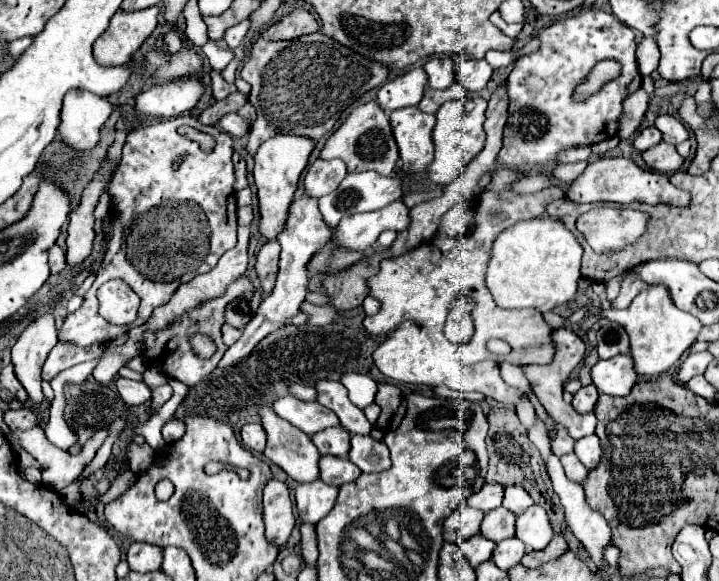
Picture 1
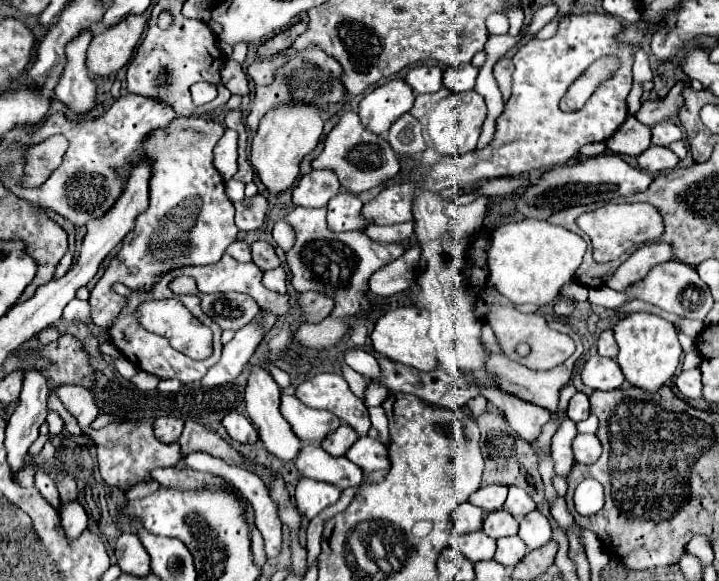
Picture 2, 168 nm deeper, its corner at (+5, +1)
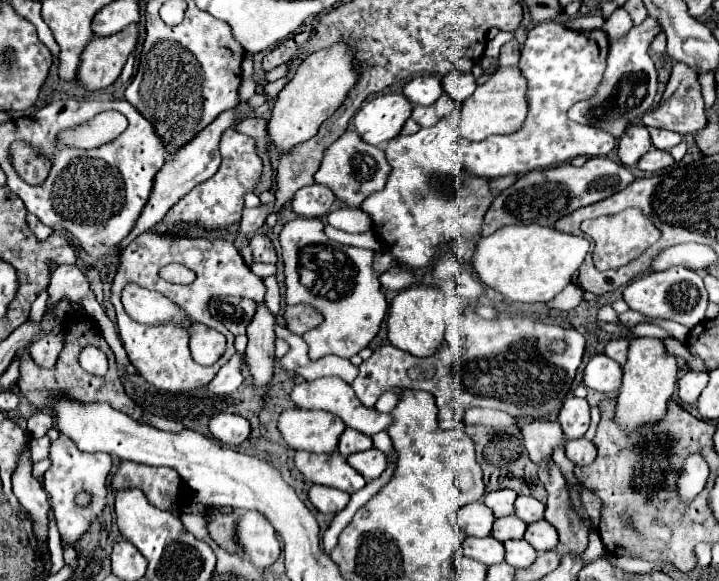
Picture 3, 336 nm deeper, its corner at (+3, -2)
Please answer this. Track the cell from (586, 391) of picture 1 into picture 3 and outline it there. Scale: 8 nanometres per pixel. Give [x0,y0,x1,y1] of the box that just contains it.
[559,398,589,438]

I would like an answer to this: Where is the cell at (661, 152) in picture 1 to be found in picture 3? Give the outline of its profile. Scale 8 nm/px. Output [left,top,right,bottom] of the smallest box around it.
[637,148,675,174]

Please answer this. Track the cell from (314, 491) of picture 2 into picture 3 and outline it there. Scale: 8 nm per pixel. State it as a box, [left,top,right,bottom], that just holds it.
[309,486,349,514]

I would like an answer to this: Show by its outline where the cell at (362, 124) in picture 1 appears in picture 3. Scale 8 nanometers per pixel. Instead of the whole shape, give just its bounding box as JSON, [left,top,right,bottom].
[315,128,391,206]

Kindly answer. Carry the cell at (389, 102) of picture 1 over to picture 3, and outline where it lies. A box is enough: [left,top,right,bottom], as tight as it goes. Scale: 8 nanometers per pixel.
[353,92,413,146]

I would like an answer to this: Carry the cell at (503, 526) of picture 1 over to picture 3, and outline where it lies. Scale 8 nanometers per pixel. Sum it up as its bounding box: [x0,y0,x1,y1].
[491,514,527,542]

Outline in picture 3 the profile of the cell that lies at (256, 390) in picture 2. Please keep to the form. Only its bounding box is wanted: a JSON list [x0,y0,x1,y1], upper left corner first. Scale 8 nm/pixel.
[247,304,275,390]

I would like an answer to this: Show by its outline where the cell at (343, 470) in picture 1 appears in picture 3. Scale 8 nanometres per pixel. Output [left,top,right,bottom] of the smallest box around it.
[293,450,367,494]

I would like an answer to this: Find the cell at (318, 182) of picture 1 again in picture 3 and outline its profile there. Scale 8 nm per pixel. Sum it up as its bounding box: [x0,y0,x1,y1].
[293,184,337,218]

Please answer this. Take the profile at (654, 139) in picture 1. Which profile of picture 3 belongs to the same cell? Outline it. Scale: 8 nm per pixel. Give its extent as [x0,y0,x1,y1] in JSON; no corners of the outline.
[619,124,651,166]

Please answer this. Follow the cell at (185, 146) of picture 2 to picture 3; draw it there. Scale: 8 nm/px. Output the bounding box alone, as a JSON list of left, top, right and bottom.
[163,128,263,238]

